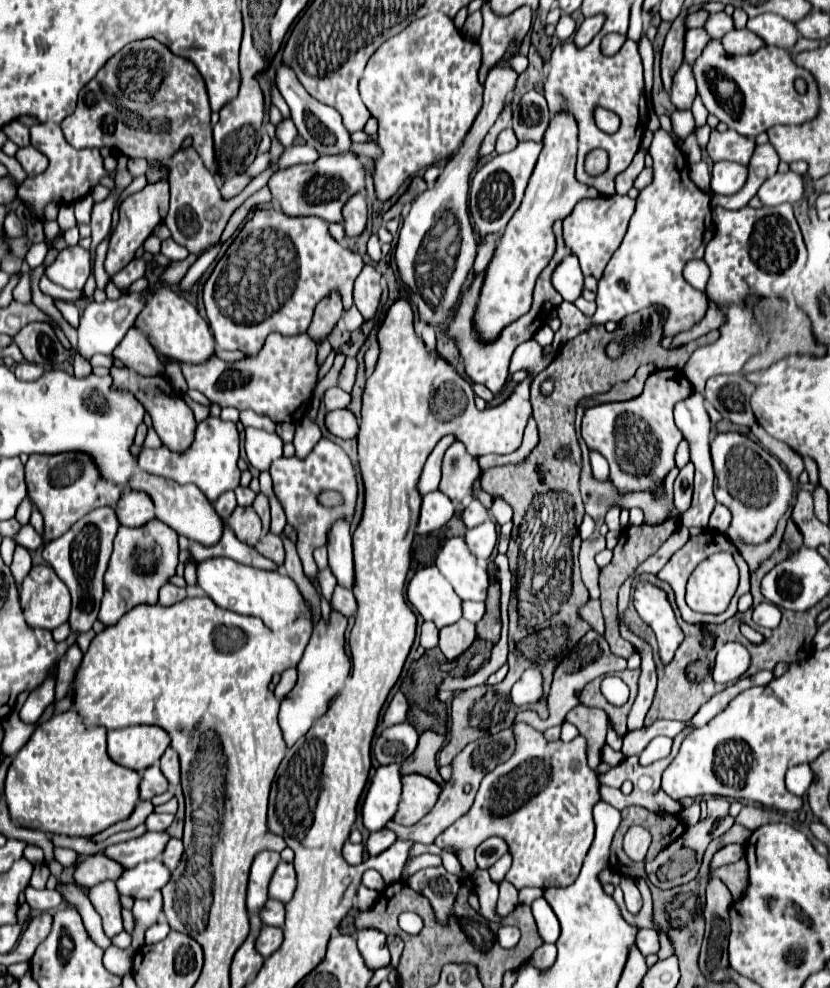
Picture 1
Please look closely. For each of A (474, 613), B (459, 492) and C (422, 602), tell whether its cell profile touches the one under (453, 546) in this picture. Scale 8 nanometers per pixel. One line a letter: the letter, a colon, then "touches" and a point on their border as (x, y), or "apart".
A: touches (474, 600)
B: apart
C: touches (450, 582)

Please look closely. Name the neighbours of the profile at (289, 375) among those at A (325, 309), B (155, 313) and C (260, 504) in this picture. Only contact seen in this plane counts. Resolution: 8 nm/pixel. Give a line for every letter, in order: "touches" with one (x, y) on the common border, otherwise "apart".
A: touches (311, 338)
B: touches (200, 363)
C: apart

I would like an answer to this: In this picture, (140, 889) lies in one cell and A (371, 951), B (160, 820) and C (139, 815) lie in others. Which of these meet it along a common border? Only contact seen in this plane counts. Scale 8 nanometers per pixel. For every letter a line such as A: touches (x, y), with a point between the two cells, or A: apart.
A: apart
B: apart
C: apart

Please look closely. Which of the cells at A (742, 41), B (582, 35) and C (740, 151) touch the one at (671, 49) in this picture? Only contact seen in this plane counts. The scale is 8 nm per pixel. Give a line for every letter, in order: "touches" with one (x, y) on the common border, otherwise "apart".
A: apart
B: apart
C: apart

